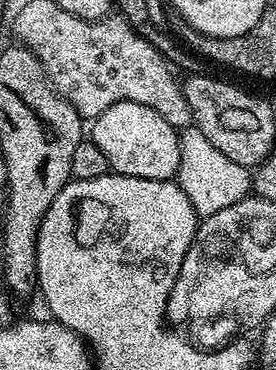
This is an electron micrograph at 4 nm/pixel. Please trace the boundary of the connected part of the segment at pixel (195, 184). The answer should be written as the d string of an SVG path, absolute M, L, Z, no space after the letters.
M195 126L184 129L180 133L180 138L181 157L175 180L181 185L183 194L187 194L198 217L204 218L219 210L227 210L227 206L250 195L250 169L239 166L239 162L231 162L231 158L227 158L227 154L215 150L215 146L211 146L211 141Z

